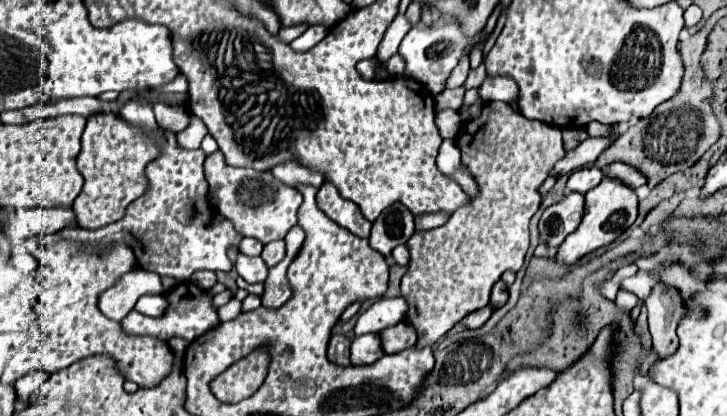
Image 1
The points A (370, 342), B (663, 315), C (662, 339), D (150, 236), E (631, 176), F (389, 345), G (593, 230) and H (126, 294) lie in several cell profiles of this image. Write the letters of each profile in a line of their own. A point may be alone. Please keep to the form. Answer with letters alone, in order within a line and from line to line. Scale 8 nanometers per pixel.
A
B C
D
E
F
G
H

